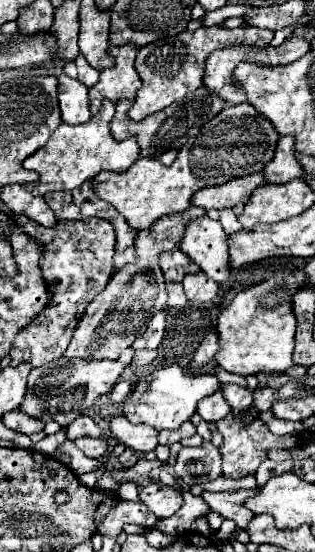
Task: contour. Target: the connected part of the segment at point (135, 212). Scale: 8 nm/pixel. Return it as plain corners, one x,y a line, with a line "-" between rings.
248,102
226,106
210,122
200,128
198,136
192,136
178,152
172,166
164,166
156,158
140,158
124,172
104,172
94,178
96,194
110,202
136,232
150,228
156,218
166,214
182,214
190,208
194,192
220,186
232,178
262,172
272,160
280,134
274,124
256,112

